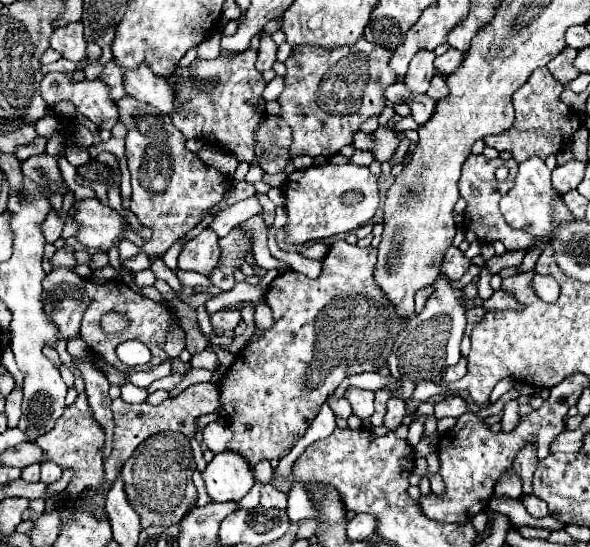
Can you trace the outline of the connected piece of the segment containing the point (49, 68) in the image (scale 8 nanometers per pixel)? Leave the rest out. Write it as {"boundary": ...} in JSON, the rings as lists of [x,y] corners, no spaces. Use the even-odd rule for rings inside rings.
{"boundary":[[[61,58],[59,62],[53,62],[53,64],[47,64],[47,66],[41,66],[41,72],[73,72],[77,70],[77,63],[71,60]]]}

